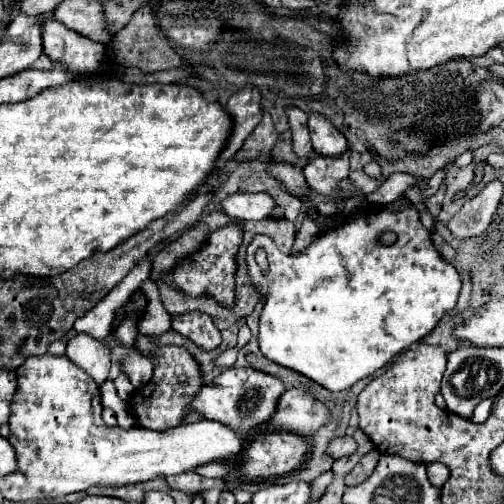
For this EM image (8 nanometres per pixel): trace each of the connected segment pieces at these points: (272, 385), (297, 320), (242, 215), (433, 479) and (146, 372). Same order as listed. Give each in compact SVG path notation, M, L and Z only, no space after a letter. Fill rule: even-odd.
M230 367L224 373L220 373L210 385L204 385L200 393L192 401L192 411L200 411L204 419L216 419L234 431L248 433L258 423L264 423L270 419L278 397L286 391L284 383L268 375L264 371L252 369L252 367Z
M402 195L400 199L388 203L386 209L382 209L382 211L372 211L372 209L368 209L368 207L358 209L356 213L348 215L348 217L344 219L344 223L338 225L336 229L328 229L328 231L316 235L314 241L312 241L300 255L284 255L284 253L278 251L276 243L274 243L268 235L256 235L256 237L252 239L252 243L248 245L248 249L246 249L246 265L248 265L248 279L250 279L252 287L254 287L254 289L262 295L262 299L264 299L264 309L262 309L262 315L260 315L260 351L262 351L270 361L276 361L276 363L280 363L280 365L284 365L284 367L290 367L290 369L306 375L308 379L324 385L324 387L330 389L330 391L344 391L344 389L348 389L348 387L354 385L356 381L372 375L372 373L376 373L380 367L384 367L388 361L392 361L392 357L396 357L400 351L404 351L404 349L408 349L410 345L422 341L422 339L436 327L436 323L438 323L448 311L454 309L454 305L456 305L456 301L458 301L458 293L460 293L460 275L458 275L456 267L452 267L450 261L444 259L442 253L434 247L434 243L432 243L432 233L420 223L418 211L414 209L412 201L410 201L406 195ZM384 233L394 233L394 235L396 235L396 243L384 245L382 239L380 239ZM260 247L266 249L268 263L270 263L270 271L268 271L266 275L260 271L260 267L258 267L258 263L256 263L256 259L254 259L254 253L256 253L256 249L260 249Z
M234 193L222 201L224 213L244 221L266 219L276 207L276 199L268 193Z
M430 463L426 465L426 471L428 471L428 481L434 485L434 487L442 487L448 479L448 469L440 463Z
M132 353L130 357L124 359L122 363L122 371L128 373L130 377L134 377L134 387L140 389L144 387L144 383L148 383L148 379L152 379L152 363L150 359Z

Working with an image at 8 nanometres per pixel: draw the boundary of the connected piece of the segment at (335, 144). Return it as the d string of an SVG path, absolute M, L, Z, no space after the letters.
M308 115L308 117L310 117L308 119L310 139L316 153L336 157L346 151L348 141L344 139L344 135L340 135L340 131L336 131L336 127L332 127L332 123L328 123L328 119L324 119L324 115Z

